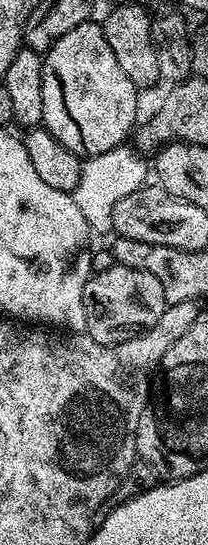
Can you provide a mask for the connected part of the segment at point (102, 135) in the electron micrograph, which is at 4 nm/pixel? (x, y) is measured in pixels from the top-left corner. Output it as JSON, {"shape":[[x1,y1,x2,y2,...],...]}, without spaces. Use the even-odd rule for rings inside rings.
{"shape":[[88,20,65,32,65,36,57,39,43,54,42,125,57,141,65,144,69,152,78,154,80,159,96,158,98,154,109,152,128,141,127,133,134,128,135,113,139,110,139,94,133,80,121,72,121,64,117,64,117,56,113,56,113,48,109,48,109,40,105,40,105,32,98,21]]}

